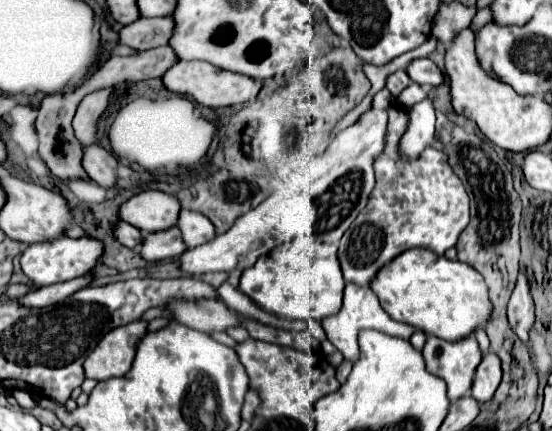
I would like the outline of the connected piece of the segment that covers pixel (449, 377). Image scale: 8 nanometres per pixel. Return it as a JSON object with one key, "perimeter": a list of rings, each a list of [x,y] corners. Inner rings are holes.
{"perimeter":[[[429,336],[423,346],[423,358],[427,370],[445,380],[447,398],[451,402],[469,394],[475,370],[481,362],[481,352],[473,336],[461,342],[445,342]]]}

